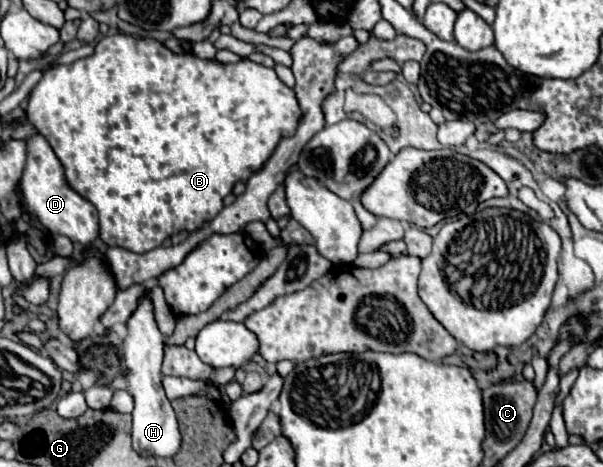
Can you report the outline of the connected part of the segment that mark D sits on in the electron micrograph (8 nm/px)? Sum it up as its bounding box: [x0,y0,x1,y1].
[21,134,99,246]

